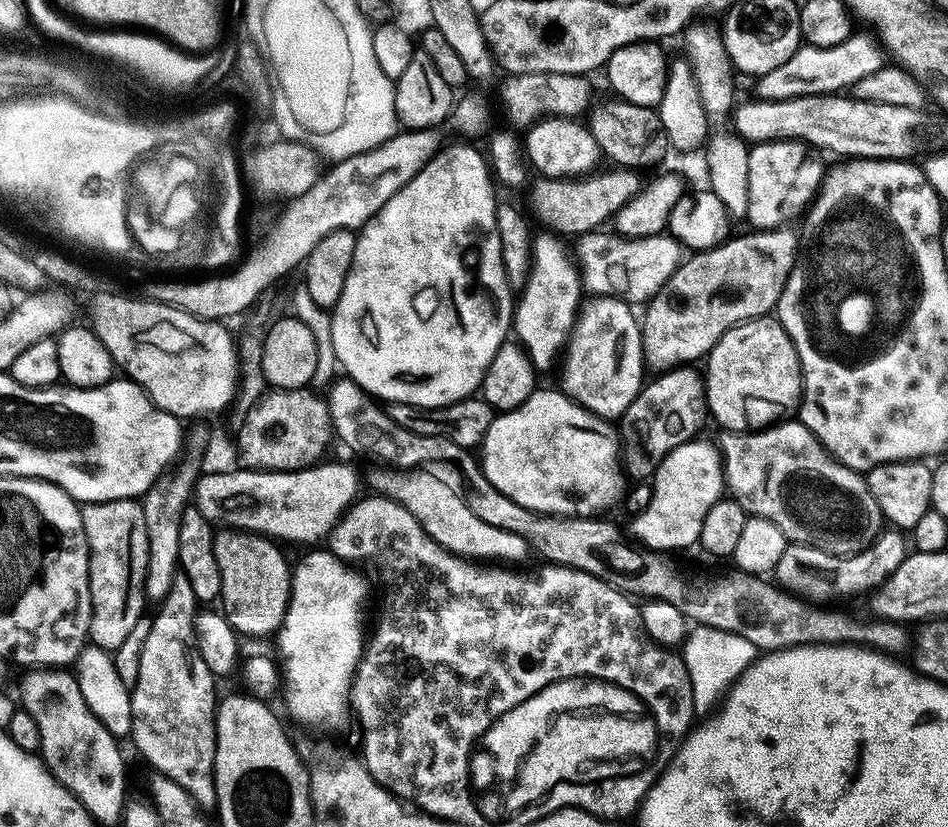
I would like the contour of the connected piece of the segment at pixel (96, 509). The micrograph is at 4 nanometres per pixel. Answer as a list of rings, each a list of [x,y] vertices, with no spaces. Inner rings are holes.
[[[136,498],[107,500],[97,504],[85,504],[81,507],[80,513],[88,543],[88,581],[90,582],[90,606],[92,607],[88,638],[95,647],[103,648],[105,652],[112,654],[118,646],[122,646],[122,642],[126,642],[130,630],[134,630],[134,625],[145,615],[147,536],[143,506]]]

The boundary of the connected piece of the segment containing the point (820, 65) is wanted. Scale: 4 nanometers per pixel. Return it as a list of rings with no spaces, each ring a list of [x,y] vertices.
[[[853,34],[846,38],[846,42],[838,42],[838,46],[829,48],[801,46],[797,52],[790,54],[790,58],[786,58],[786,62],[782,62],[782,66],[774,66],[770,74],[755,81],[755,95],[761,100],[789,100],[799,96],[840,94],[851,89],[858,78],[866,78],[866,74],[874,74],[874,70],[886,64],[881,47],[871,35],[868,36]]]

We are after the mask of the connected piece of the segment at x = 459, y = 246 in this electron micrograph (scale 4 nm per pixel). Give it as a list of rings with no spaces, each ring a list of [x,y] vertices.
[[[452,144],[441,147],[434,158],[430,158],[430,162],[426,162],[426,166],[422,166],[422,170],[418,170],[418,174],[414,174],[414,178],[410,178],[410,182],[406,182],[406,186],[402,186],[402,190],[398,190],[398,194],[394,194],[394,198],[390,198],[390,202],[386,202],[386,206],[382,206],[382,210],[375,212],[364,227],[359,229],[356,237],[356,245],[354,246],[354,258],[350,262],[350,274],[346,274],[346,286],[342,286],[342,294],[338,298],[336,307],[331,309],[332,314],[332,337],[334,338],[334,354],[336,355],[336,363],[342,369],[343,375],[349,380],[353,380],[359,388],[364,389],[369,396],[380,402],[388,404],[397,404],[398,402],[406,402],[413,404],[415,408],[441,408],[447,404],[453,404],[459,400],[469,399],[473,395],[472,392],[481,387],[484,383],[484,375],[490,366],[490,362],[494,358],[494,354],[498,354],[498,350],[506,343],[510,336],[510,329],[514,324],[514,292],[510,287],[506,278],[506,270],[502,262],[502,242],[498,238],[498,226],[496,225],[496,206],[498,197],[492,193],[493,177],[490,175],[490,164],[484,156],[476,148],[471,148],[468,144]]]

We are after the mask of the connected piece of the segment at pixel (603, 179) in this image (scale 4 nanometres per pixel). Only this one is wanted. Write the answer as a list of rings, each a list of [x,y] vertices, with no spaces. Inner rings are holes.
[[[619,166],[613,172],[589,174],[583,178],[536,178],[528,192],[528,208],[531,219],[541,224],[541,229],[557,237],[572,236],[579,238],[586,232],[595,232],[615,217],[616,211],[632,201],[642,187],[641,173]]]

